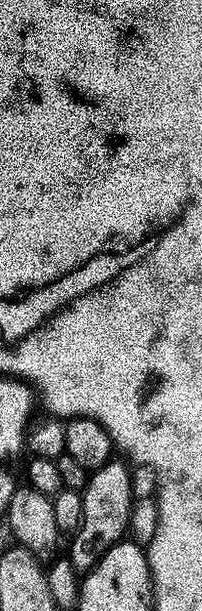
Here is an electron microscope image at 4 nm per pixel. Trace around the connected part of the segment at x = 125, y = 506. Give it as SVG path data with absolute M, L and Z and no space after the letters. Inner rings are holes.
M110 459L109 463L90 475L88 486L80 493L82 524L72 534L67 552L67 559L72 562L78 573L88 572L107 550L111 550L113 544L120 542L128 533L129 515L133 509L135 493L133 493L133 480L124 466L126 467L120 459Z

